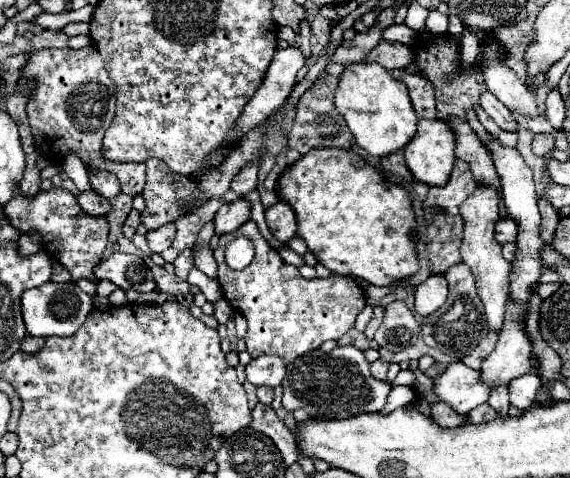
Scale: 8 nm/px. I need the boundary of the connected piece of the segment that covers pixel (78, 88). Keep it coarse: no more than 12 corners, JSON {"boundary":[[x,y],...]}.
{"boundary":[[93,45],[33,49],[19,87],[51,163],[77,155],[139,195],[143,163],[99,155],[115,85]]}

